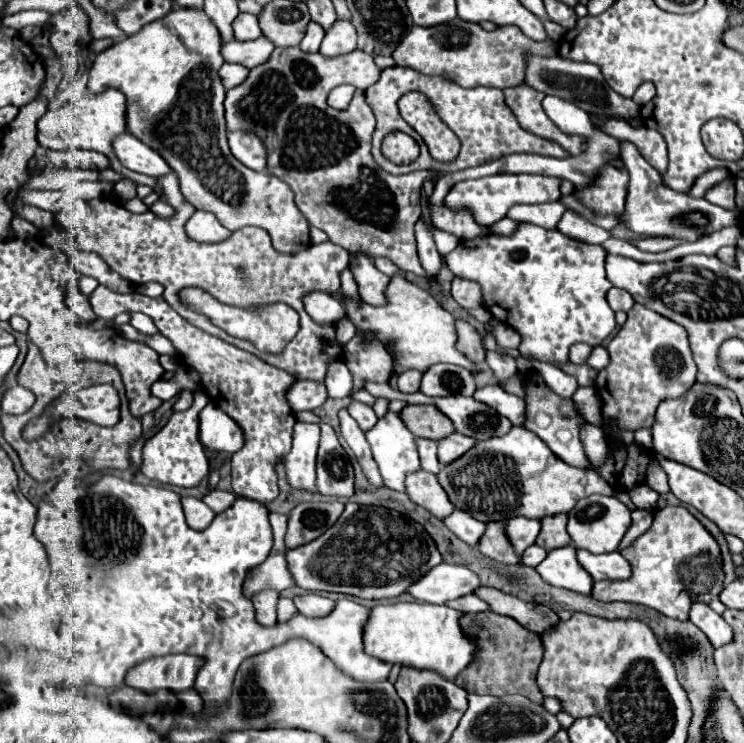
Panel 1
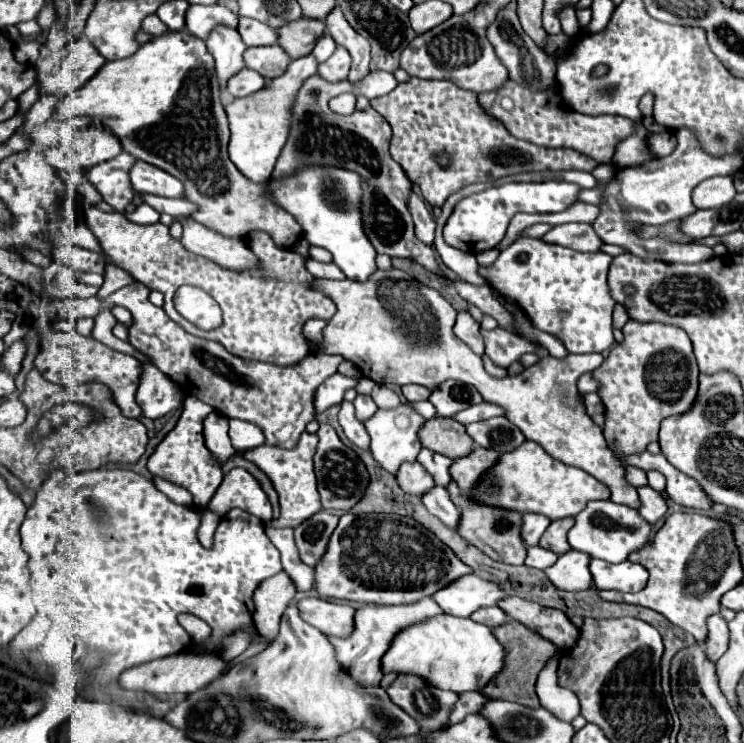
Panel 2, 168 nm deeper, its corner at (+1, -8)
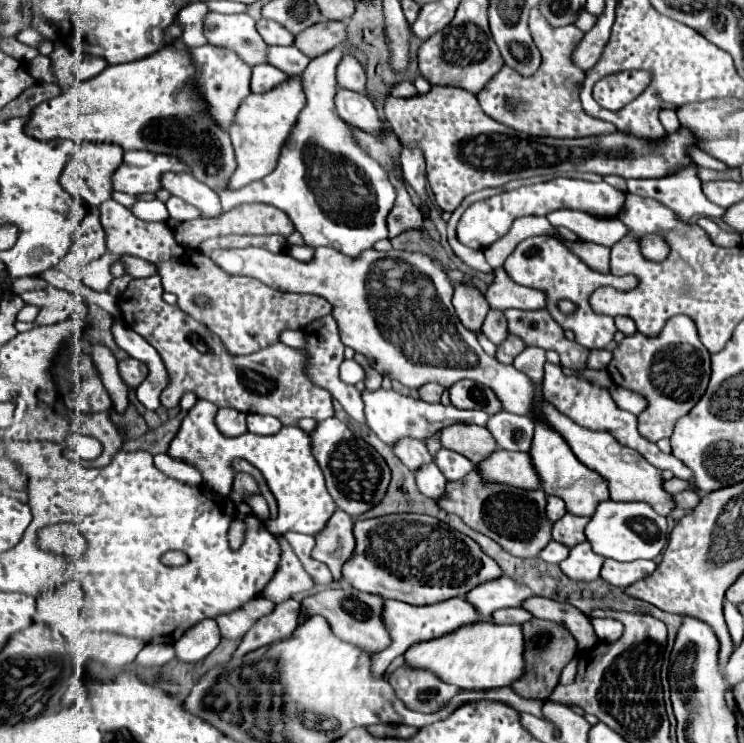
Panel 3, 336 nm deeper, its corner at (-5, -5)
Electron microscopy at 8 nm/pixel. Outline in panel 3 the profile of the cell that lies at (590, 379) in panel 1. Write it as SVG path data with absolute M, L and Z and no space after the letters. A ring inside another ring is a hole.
M490 311L490 315L486 315L486 321L482 325L482 333L486 333L486 337L494 345L502 345L504 339L508 337L508 327L506 327L504 313L502 311Z

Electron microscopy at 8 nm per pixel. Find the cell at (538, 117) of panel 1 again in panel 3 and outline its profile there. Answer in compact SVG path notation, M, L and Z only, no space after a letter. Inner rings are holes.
M538 7L530 13L530 31L536 47L542 53L542 65L532 77L522 77L514 69L504 67L476 97L486 115L496 119L502 125L508 125L516 131L528 135L544 135L544 137L592 137L614 133L614 125L602 119L590 117L584 113L580 105L580 87L584 81L584 71L572 65L570 53L574 45L582 39L582 31L574 25L568 27L552 27L544 21L544 15Z

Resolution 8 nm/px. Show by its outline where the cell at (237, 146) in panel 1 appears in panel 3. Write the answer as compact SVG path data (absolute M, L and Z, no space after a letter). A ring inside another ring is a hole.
M300 75L290 77L288 81L284 81L284 85L278 85L276 89L270 89L268 93L262 93L262 95L252 93L242 101L236 121L232 123L232 129L230 129L238 167L230 179L228 189L240 189L240 187L272 173L272 169L276 167L276 161L280 157L280 149L282 149L284 141L288 139L288 133L294 129L298 115L304 109L304 101L306 101L306 97L304 97L304 91L300 85Z

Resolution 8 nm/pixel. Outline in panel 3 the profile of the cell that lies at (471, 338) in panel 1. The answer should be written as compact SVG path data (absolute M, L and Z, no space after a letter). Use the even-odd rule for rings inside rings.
M456 285L454 287L454 309L458 319L462 321L462 325L472 331L474 335L480 333L482 323L490 311L488 301L484 299L484 295L478 289L472 287L464 287L464 285Z

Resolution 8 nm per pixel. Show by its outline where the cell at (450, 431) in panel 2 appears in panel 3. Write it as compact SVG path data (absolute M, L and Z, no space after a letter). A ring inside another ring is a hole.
M464 423L444 427L440 431L440 443L444 449L462 453L474 465L478 465L484 457L488 457L496 449L496 443L486 427L464 425Z

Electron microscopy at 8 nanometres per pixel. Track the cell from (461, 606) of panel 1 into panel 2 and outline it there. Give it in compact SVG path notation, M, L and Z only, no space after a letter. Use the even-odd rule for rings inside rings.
M498 606L480 608L480 610L478 610L478 612L474 612L470 618L472 618L472 620L476 620L476 622L482 622L482 624L486 624L486 626L490 626L492 630L508 622L508 616L506 616Z

